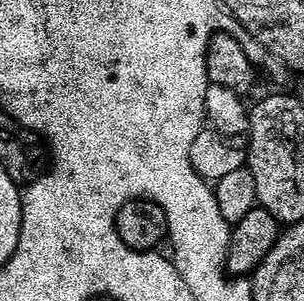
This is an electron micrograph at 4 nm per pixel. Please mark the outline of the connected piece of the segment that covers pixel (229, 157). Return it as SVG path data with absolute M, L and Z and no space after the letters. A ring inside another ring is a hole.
M209 84L205 91L204 124L190 151L193 169L210 183L217 183L230 172L245 168L248 151L244 138L249 134L249 110L241 101L241 96L226 87ZM242 138L242 140L241 140Z

